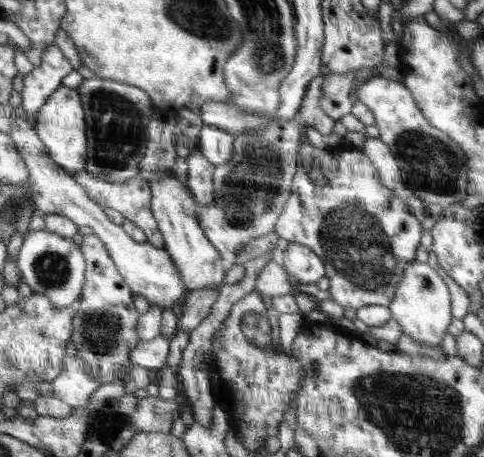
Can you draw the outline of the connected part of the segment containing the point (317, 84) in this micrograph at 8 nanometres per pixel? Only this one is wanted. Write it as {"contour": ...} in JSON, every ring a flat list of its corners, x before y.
{"contour":[[325,72,315,76,308,84,305,97,303,98,301,107,298,109,296,119,299,123,305,122,307,126,312,126,326,136,333,132,336,121,330,118,319,105,319,98,321,97,321,88,323,85]]}

